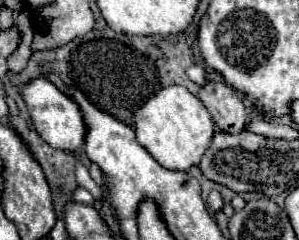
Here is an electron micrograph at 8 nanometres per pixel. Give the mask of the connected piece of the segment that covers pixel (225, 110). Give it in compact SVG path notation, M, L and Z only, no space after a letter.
M206 81L206 85L202 85L198 91L198 99L222 131L244 131L244 125L248 123L248 113L238 91L234 91L222 81Z

